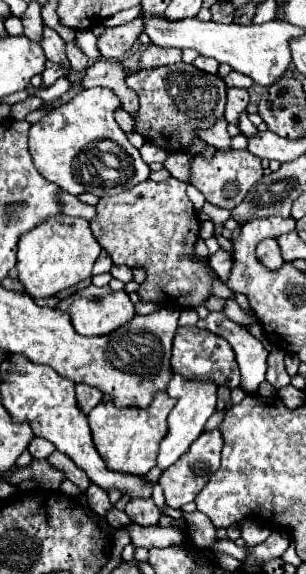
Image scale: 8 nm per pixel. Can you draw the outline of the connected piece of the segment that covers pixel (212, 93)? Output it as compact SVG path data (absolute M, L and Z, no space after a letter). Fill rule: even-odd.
M176 62L152 70L138 70L128 76L128 86L140 98L140 112L136 120L136 132L148 142L174 150L186 150L196 142L196 128L210 128L224 116L226 84L220 76L200 72L192 64Z

